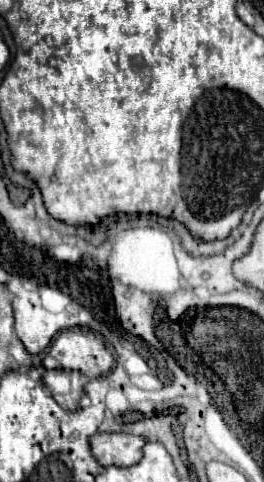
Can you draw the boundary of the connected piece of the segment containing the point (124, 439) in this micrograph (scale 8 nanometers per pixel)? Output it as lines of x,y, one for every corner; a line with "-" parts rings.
98,432
92,436
90,446
92,454
102,466
132,466
142,460
146,442
148,440
144,440
142,436
132,436
124,432

